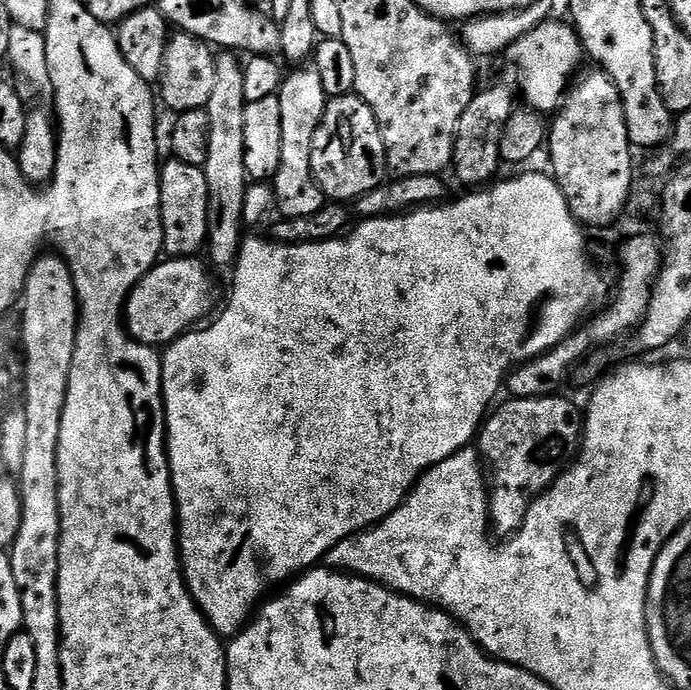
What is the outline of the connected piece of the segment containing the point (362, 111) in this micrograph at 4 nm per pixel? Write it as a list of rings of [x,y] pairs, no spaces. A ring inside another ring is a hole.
[[[358,95],[333,96],[328,101],[322,114],[322,122],[314,134],[314,146],[310,150],[310,166],[318,186],[325,197],[332,202],[354,202],[360,196],[365,196],[379,184],[385,183],[386,150],[382,146],[382,134],[378,130],[378,122],[374,118],[374,110],[366,106],[366,102]]]

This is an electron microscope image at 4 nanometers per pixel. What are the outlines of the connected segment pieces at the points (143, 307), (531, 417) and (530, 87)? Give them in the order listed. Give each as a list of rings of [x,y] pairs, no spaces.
[[[191,256],[168,258],[142,278],[138,287],[129,294],[124,310],[128,335],[132,339],[143,344],[167,346],[211,310],[216,300],[216,284],[208,273],[209,265],[201,260]]]
[[[553,394],[551,396],[543,396],[542,398],[526,398],[525,400],[508,398],[505,399],[505,401],[505,404],[502,405],[500,409],[497,407],[495,411],[485,419],[478,433],[478,448],[482,453],[483,459],[486,461],[487,467],[490,469],[488,515],[491,523],[494,525],[495,531],[497,528],[498,531],[504,532],[503,534],[515,534],[519,532],[520,527],[524,525],[524,519],[530,510],[532,501],[535,500],[536,497],[542,495],[542,493],[544,493],[544,491],[547,490],[553,482],[555,482],[556,477],[560,475],[563,469],[568,467],[570,461],[577,455],[578,449],[582,443],[582,412],[581,409],[576,409],[575,406],[572,405],[566,397],[564,397],[564,394]]]
[[[549,18],[534,30],[530,30],[530,34],[518,38],[508,49],[506,56],[507,59],[512,59],[512,64],[516,67],[517,74],[520,75],[520,88],[524,91],[523,103],[527,107],[533,108],[535,112],[552,114],[559,109],[570,87],[570,81],[581,71],[580,59],[583,61],[586,53],[584,45],[580,43],[580,35],[572,27],[571,23],[564,21],[563,24],[560,20]]]

